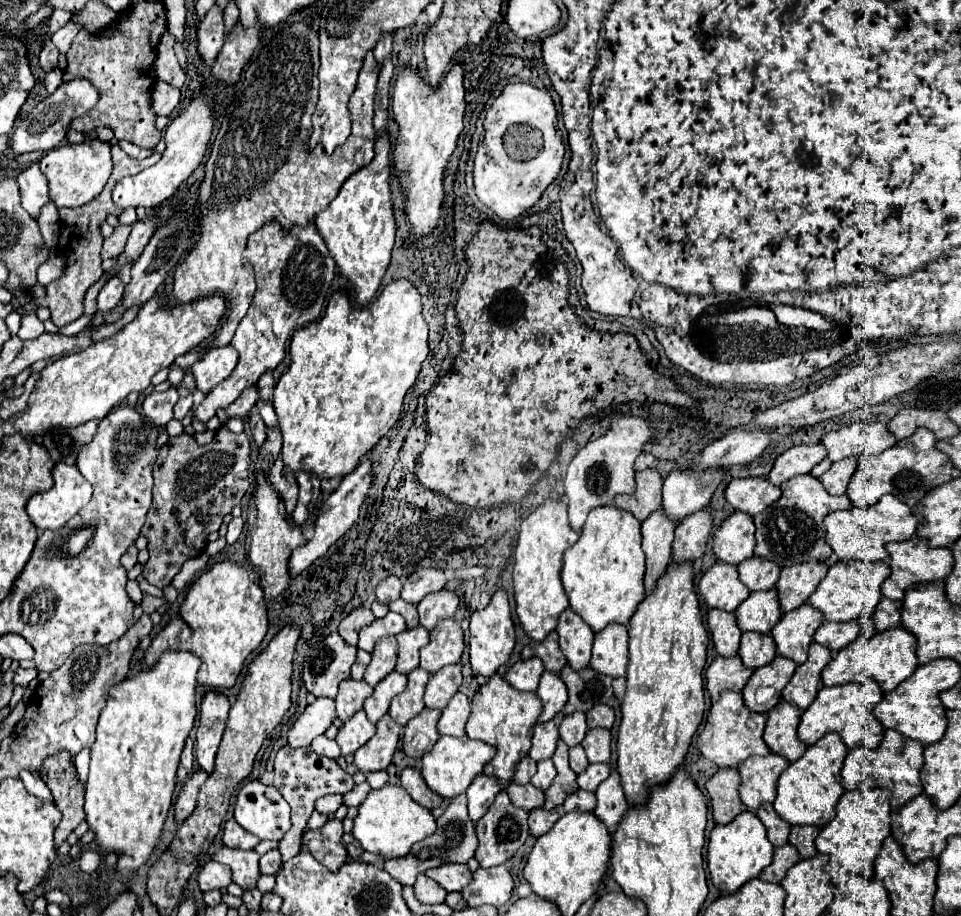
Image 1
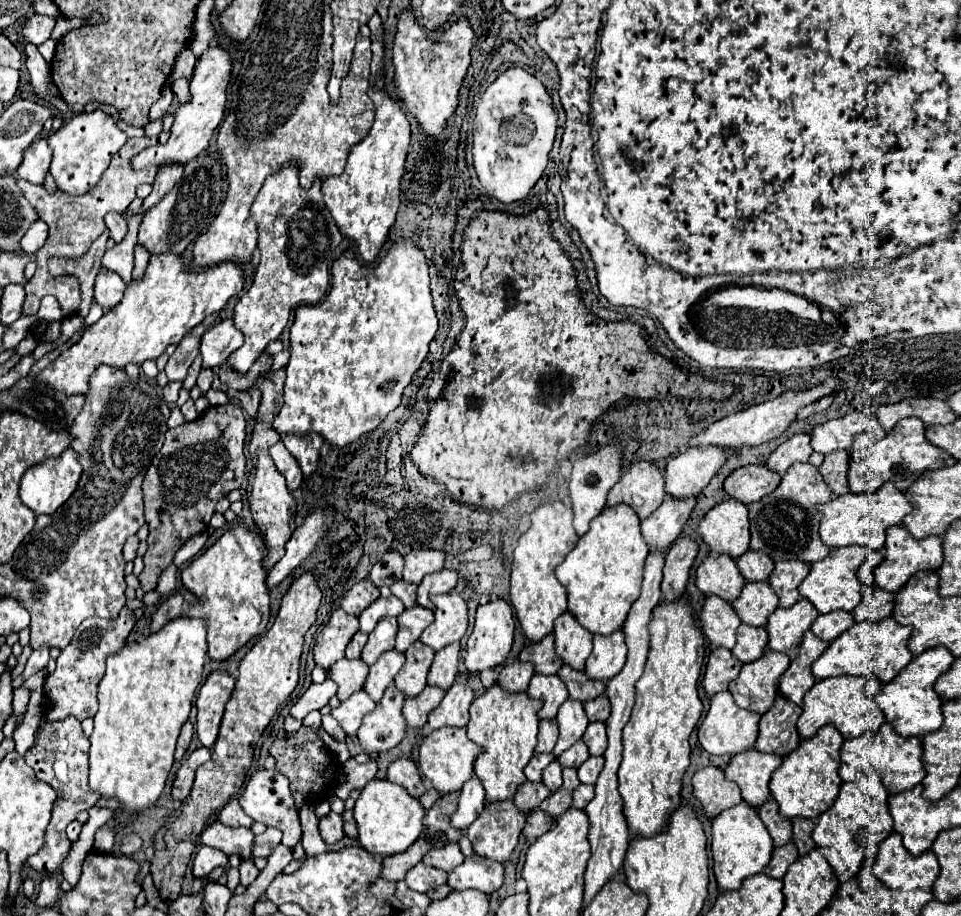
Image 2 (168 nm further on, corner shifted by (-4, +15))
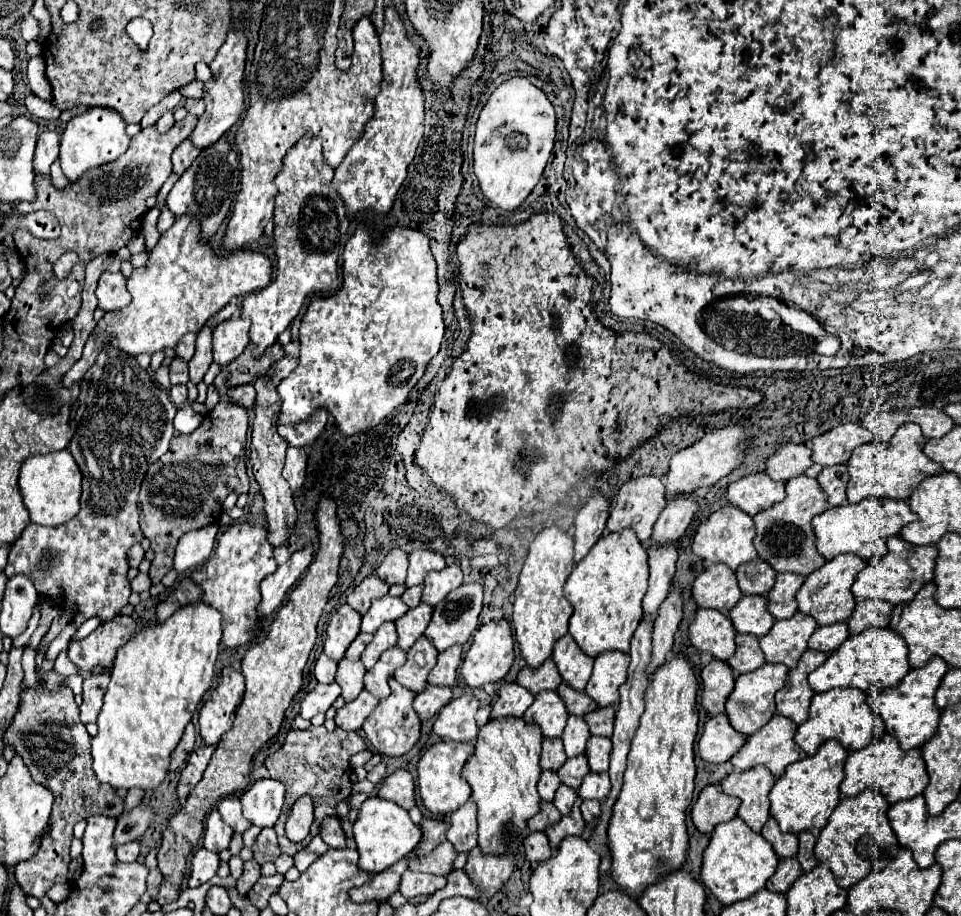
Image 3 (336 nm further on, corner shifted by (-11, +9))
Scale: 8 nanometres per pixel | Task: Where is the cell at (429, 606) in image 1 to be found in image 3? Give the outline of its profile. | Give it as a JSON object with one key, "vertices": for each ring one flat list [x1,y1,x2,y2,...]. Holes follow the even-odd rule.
{"vertices":[[448,565,442,571,430,571,424,577,424,593,422,601,428,605,438,605,448,591,456,589,462,583,462,571,458,565]]}

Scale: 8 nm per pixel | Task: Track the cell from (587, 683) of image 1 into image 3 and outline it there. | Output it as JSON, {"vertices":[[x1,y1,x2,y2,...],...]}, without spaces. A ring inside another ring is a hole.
{"vertices":[[562,683,556,693,560,695,560,699,564,701,566,709,570,715,578,715,584,717,586,713,596,709,596,703,592,703,592,699,588,699,586,695,582,695,582,691,572,691,572,687,568,687,566,683]]}

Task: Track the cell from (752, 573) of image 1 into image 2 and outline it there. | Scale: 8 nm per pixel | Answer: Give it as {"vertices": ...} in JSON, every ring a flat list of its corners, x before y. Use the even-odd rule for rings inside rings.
{"vertices":[[749,549,745,555,737,559,737,567,747,581,767,581,775,563,765,551]]}

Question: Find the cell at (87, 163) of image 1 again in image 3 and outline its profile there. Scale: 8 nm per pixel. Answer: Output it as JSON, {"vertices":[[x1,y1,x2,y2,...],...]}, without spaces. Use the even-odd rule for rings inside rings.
{"vertices":[[92,107,72,117,66,123,66,129,60,139,60,163,68,181,80,179,84,171,90,171,100,163,118,159,128,149,128,143,130,143,130,137,126,135,124,129,126,129,126,121,122,119,122,115,108,107]]}

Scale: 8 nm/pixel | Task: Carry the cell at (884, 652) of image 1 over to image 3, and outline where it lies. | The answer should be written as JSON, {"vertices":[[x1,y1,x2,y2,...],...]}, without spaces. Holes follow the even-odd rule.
{"vertices":[[890,627,869,628,854,637,848,637,816,671,808,675,808,683,814,693,824,693,836,687,856,687,860,691,886,689,902,681,910,671,908,649,902,637,898,637]]}

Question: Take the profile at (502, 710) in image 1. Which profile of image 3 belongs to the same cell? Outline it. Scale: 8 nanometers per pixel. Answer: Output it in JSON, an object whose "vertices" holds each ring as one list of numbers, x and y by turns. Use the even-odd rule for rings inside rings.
{"vertices":[[524,719,490,721,478,731,476,751,464,765,462,777,472,787,472,801,478,809,478,847,482,855,520,853,528,837,528,819,540,811,540,795,536,783,540,779,540,743,542,735,536,727,528,727]]}

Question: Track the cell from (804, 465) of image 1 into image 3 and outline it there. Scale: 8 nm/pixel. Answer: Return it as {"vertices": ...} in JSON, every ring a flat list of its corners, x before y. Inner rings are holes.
{"vertices":[[782,445,772,457,766,459,766,473,774,481,788,483,792,477,798,477,804,469,812,465,812,451,808,445]]}

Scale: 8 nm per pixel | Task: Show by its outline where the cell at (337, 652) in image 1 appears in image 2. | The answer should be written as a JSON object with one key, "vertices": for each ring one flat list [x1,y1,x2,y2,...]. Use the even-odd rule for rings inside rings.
{"vertices":[[337,609,329,623,319,633,315,645,313,645,313,657,315,663,329,671,339,659,345,657,345,647,351,643,353,635,359,631,359,623,353,615,343,613,343,609]]}

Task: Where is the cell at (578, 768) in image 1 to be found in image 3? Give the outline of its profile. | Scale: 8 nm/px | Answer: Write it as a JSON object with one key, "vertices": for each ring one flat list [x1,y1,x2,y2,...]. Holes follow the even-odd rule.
{"vertices":[[578,755,578,757,572,757,572,759,566,759,566,763,556,771,560,781,572,789,578,789,584,775,590,773,590,767,588,767,588,761,584,755]]}

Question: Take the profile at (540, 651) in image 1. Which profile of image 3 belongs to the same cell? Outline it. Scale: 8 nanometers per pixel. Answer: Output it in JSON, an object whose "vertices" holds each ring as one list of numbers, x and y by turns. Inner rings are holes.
{"vertices":[[548,659,536,671,525,666,518,673,516,682,522,685,522,687,526,687,532,695,536,695,540,691,554,691,562,683,562,679,560,679,560,675,558,675,556,665,552,663,552,659]]}

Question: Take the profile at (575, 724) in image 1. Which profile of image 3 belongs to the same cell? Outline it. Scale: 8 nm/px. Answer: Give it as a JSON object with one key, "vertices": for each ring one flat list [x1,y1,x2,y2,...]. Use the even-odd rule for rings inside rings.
{"vertices":[[574,715,568,717,566,729,562,733,562,741,564,741,564,751,568,757,576,757,582,755,586,749,586,743,590,739,590,731,584,719,576,719]]}

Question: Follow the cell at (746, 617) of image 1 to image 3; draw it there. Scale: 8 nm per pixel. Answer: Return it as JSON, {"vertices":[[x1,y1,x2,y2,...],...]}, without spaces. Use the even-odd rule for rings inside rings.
{"vertices":[[752,595,742,597,732,609,730,609,730,621,738,633,750,633,756,637,764,637,768,629,772,629,774,619,766,609,766,597]]}

